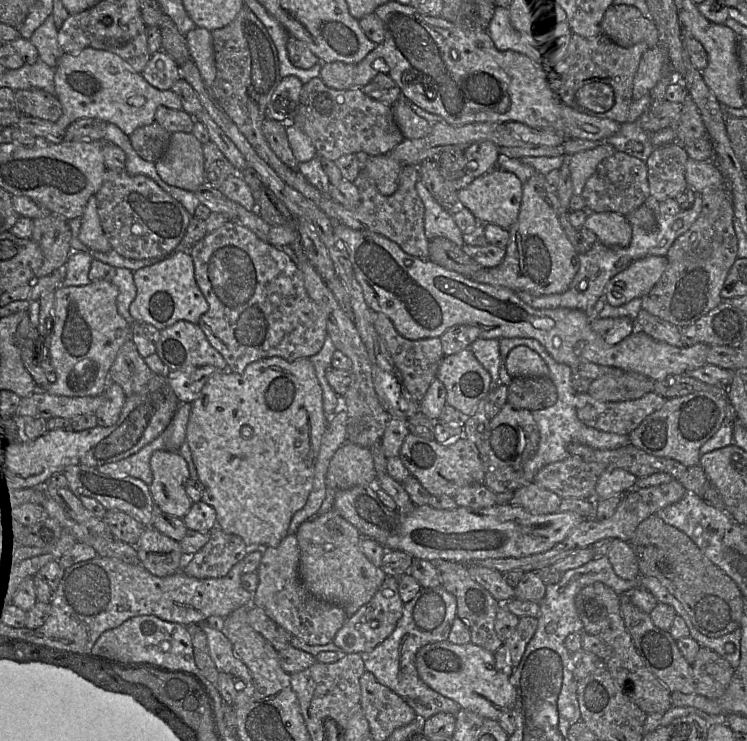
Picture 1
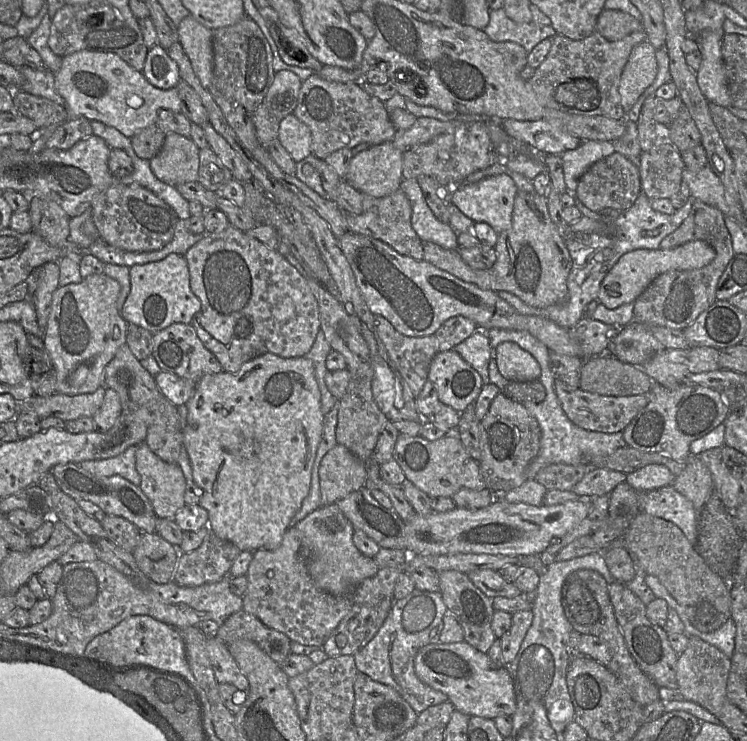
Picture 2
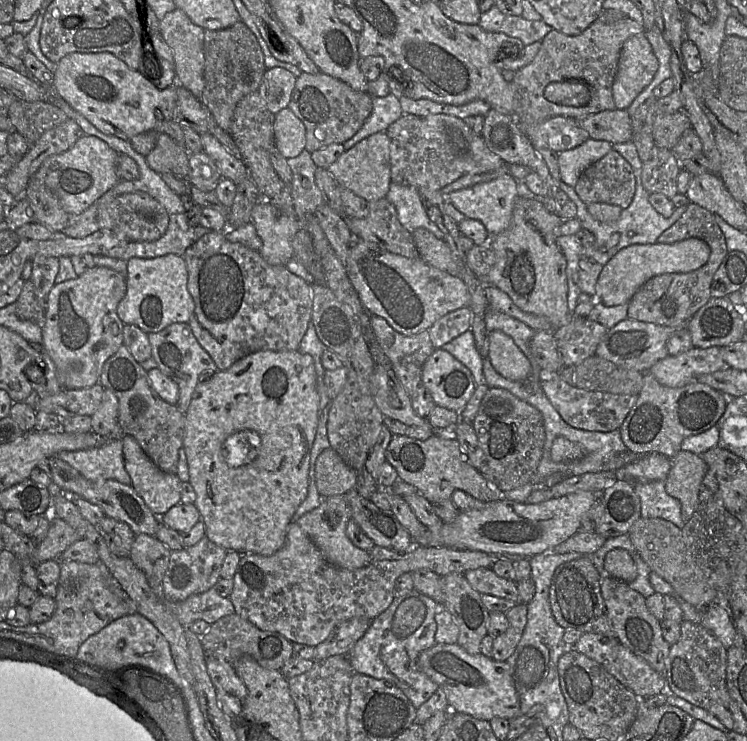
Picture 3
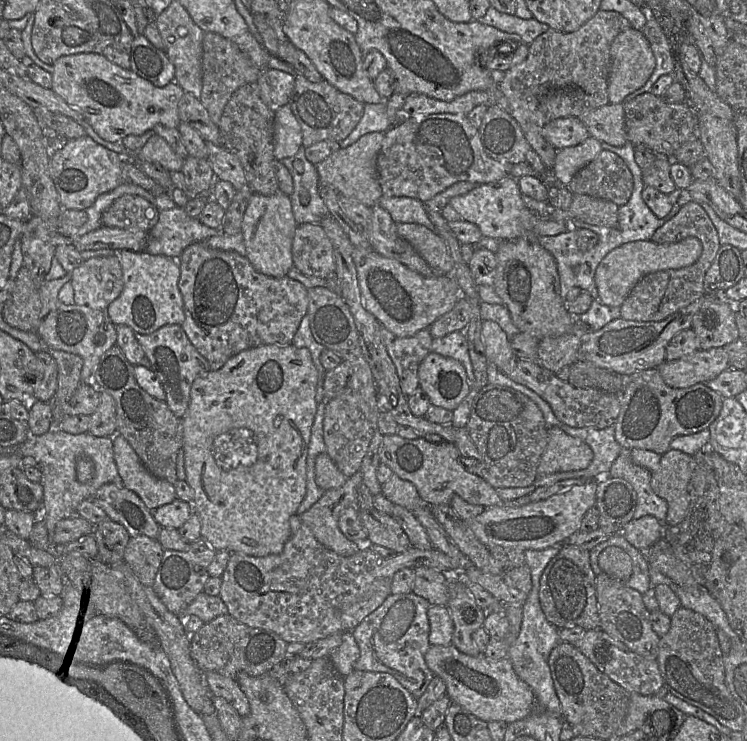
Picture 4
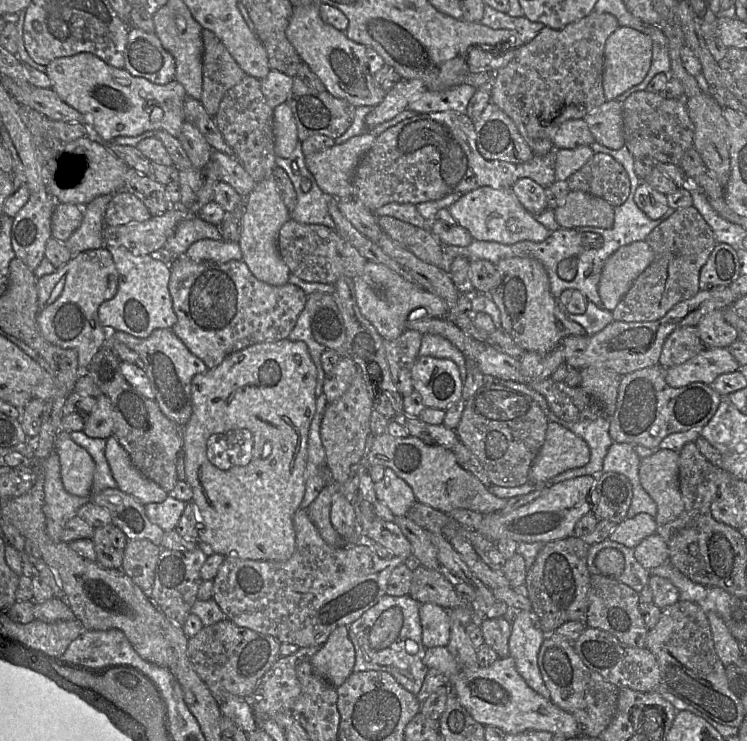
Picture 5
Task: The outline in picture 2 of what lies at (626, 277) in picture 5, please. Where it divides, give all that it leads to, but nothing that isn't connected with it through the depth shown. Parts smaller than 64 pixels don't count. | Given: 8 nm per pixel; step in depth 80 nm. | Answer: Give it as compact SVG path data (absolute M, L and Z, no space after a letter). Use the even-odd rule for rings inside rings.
M694 240L671 249L637 249L624 254L603 279L598 301L609 309L634 301L661 274L672 270L695 270L707 266L715 258L714 248L703 240Z

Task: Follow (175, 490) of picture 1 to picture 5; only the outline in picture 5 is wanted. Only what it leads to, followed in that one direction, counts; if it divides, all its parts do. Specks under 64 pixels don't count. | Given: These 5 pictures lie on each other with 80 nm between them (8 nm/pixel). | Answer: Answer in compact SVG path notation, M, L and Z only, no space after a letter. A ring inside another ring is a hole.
M114 436L107 439L105 456L118 489L133 496L143 506L161 503L168 493L144 477L132 464L129 454Z

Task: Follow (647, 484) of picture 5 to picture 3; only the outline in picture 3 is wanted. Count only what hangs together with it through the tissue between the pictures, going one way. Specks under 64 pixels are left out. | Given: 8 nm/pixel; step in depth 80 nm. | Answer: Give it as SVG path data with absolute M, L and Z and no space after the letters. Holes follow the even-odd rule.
M679 451L671 459L671 469L664 480L666 492L681 503L681 514L688 520L696 510L699 491L708 465L701 456L689 451Z

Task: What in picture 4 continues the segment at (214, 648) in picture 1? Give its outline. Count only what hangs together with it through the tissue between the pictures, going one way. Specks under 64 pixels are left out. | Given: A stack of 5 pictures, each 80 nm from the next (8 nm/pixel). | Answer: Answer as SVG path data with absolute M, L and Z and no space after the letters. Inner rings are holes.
M214 671L204 672L207 685L213 696L227 700L241 717L250 713L250 704L236 678L221 675Z

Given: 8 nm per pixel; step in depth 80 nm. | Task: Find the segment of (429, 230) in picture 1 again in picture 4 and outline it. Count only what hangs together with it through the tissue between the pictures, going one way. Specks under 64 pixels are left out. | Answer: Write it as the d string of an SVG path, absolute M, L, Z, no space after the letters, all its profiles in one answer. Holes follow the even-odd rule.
M382 197L378 206L391 215L395 223L414 223L436 232L422 201L409 197Z

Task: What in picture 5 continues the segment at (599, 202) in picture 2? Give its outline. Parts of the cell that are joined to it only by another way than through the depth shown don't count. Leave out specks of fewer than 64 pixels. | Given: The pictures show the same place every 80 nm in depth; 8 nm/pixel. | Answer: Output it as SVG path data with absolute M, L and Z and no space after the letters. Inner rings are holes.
M595 153L566 183L570 190L584 191L600 197L614 207L622 205L631 190L625 168L605 153Z

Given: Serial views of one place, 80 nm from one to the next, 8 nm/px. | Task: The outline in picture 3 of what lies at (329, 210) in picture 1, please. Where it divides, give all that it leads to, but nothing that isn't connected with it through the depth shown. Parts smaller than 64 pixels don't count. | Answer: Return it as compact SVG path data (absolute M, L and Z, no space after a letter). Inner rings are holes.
M386 198L367 202L368 216L347 218L354 238L382 245L387 251L409 258L420 258L411 232L400 223L395 206Z

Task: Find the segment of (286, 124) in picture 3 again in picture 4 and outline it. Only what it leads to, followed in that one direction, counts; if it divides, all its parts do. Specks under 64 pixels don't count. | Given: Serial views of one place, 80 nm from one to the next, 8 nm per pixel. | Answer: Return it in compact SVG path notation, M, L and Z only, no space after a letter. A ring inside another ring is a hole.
M288 103L274 112L274 156L277 160L294 156L302 146L301 126Z

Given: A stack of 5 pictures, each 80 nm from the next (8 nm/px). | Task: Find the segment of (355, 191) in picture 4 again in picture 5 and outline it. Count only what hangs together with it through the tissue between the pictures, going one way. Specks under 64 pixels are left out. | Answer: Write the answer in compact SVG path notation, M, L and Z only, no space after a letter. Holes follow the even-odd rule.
M367 132L354 136L342 144L334 144L332 147L305 156L306 166L322 192L338 200L353 200L352 180L356 168L362 157L372 147L375 139L375 136Z

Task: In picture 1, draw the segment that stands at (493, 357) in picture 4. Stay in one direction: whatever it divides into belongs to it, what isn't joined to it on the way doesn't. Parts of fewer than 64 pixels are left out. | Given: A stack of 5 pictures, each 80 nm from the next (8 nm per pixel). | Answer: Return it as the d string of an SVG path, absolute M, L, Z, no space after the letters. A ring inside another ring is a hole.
M527 346L513 348L504 362L504 367L512 378L549 377L549 369L544 360Z

